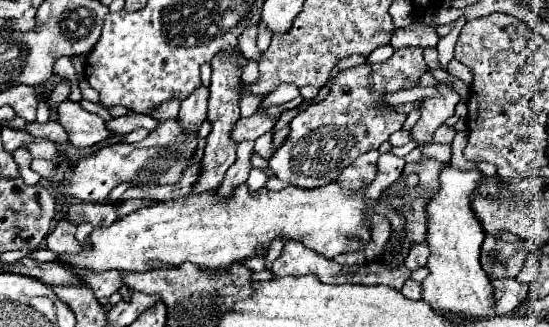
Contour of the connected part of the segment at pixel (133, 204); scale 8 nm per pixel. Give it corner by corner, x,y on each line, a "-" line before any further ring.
130,199
126,202
122,203
117,210
118,217
117,219
122,219
128,214
147,206
153,206
158,204
159,202
148,200
140,200
140,199

